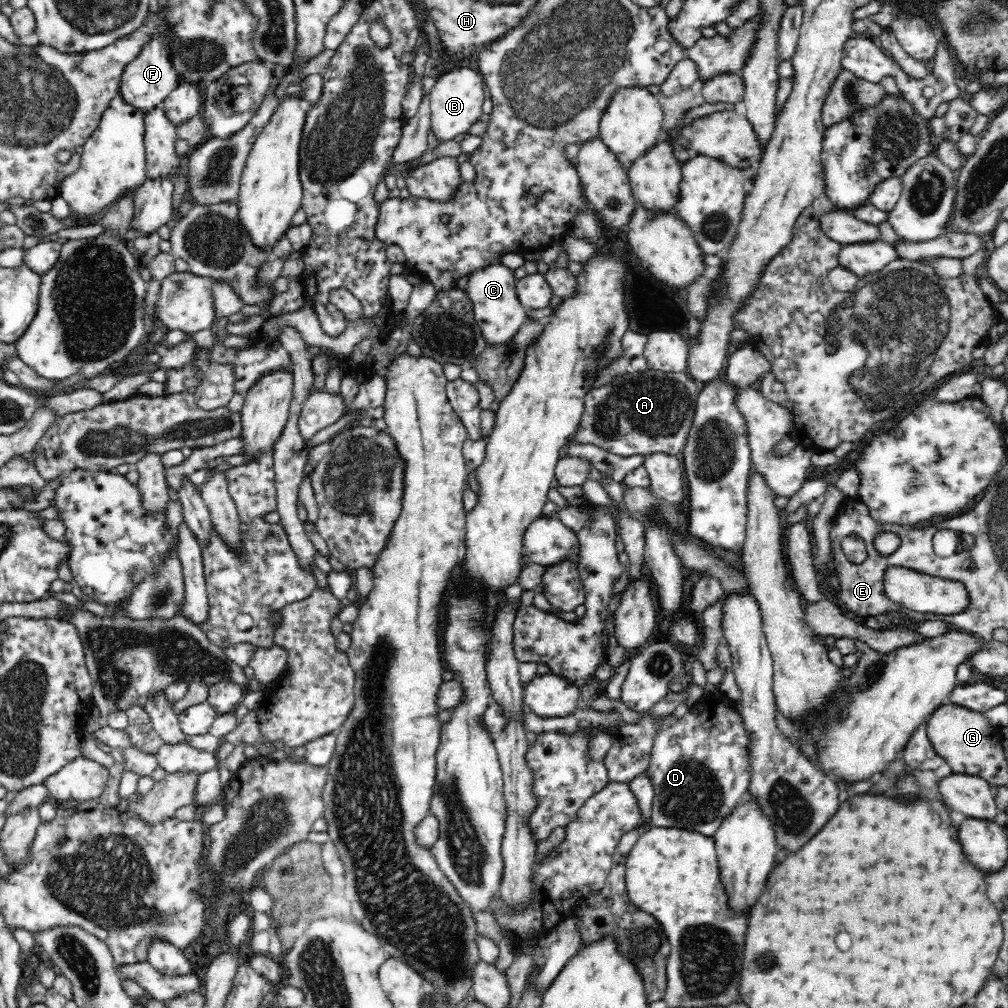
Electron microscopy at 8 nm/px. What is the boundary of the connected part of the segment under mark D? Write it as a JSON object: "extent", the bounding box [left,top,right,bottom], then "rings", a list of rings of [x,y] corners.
{"extent":[647,692,750,837],"rings":[[[723,692],[712,694],[712,696],[703,696],[698,703],[695,704],[682,718],[677,718],[675,715],[666,715],[660,722],[657,728],[651,757],[647,768],[647,775],[651,778],[655,797],[653,798],[653,807],[651,808],[650,823],[658,827],[674,827],[680,829],[691,830],[704,834],[706,837],[713,837],[717,830],[721,827],[724,819],[733,812],[734,808],[740,804],[742,798],[747,796],[748,786],[750,786],[750,763],[747,760],[747,734],[744,727],[742,715],[740,715],[738,706],[730,704],[731,700]]]}

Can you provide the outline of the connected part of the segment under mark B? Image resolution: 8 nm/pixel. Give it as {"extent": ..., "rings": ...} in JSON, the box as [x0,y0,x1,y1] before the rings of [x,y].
{"extent":[429,67,487,145],"rings":[[[458,67],[451,69],[448,73],[440,76],[429,94],[431,98],[431,129],[438,138],[439,145],[444,142],[455,141],[467,135],[471,126],[482,116],[482,108],[487,104],[484,98],[483,77],[472,67]]]}

